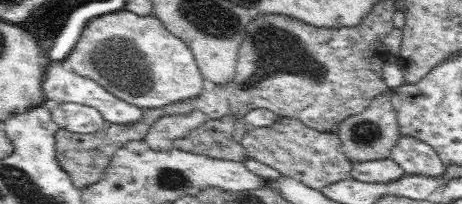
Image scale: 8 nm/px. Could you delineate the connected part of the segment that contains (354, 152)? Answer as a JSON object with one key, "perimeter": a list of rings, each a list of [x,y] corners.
{"perimeter":[[[392,91],[373,98],[370,104],[360,114],[344,118],[337,126],[337,137],[340,138],[341,148],[349,162],[364,162],[369,159],[385,159],[390,157],[390,149],[398,142],[401,133],[396,109],[391,103]]]}

